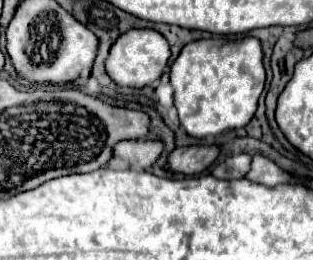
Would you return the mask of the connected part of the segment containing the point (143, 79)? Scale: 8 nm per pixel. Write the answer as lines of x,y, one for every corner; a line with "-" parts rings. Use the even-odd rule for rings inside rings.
132,30
120,36
120,40
116,40
116,44
112,46
112,52
106,60
106,72
118,86
144,88
154,84
162,76
164,68
168,66
168,60
170,60
170,46
162,34
154,30

